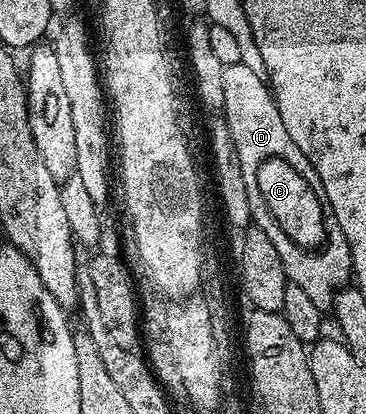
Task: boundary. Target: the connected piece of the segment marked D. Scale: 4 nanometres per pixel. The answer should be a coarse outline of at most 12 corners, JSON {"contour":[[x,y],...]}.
{"contour":[[222,72],[223,121],[242,170],[258,162],[300,170],[308,192],[316,167],[290,140],[265,75]]}

